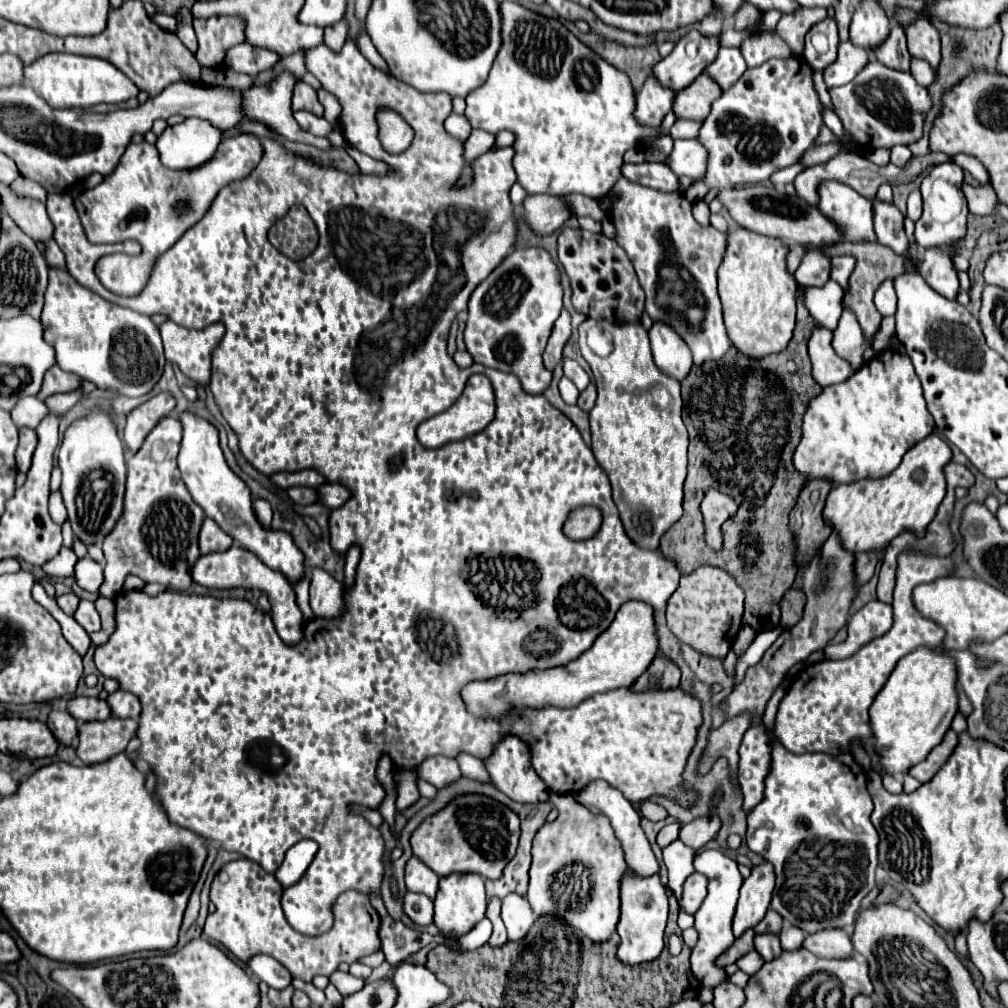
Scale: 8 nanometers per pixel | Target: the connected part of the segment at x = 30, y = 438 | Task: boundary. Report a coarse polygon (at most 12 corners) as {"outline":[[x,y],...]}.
{"outline":[[22,433],[16,449],[20,473],[28,473],[38,443],[36,433]]}

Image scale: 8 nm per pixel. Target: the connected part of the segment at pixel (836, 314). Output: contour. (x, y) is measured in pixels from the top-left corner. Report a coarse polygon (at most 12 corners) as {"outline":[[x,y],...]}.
{"outline":[[830,279],[808,287],[804,303],[820,327],[834,331],[844,289]]}

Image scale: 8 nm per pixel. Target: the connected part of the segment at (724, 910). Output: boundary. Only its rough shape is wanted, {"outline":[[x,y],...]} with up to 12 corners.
{"outline":[[716,849],[696,855],[710,879],[694,914],[691,971],[704,987],[728,981],[716,959],[734,943],[742,875]]}

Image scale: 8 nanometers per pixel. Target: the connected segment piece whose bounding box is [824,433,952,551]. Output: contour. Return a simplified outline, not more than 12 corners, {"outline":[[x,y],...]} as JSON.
{"outline":[[936,433],[882,479],[836,485],[824,519],[848,551],[916,535],[946,495]]}

